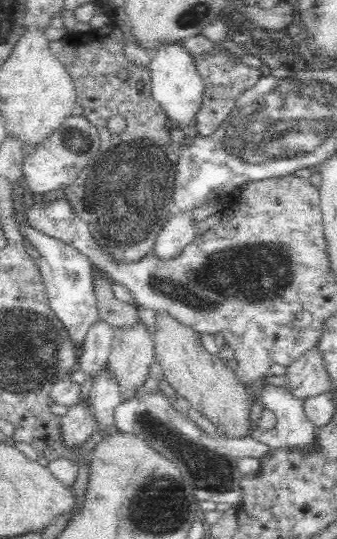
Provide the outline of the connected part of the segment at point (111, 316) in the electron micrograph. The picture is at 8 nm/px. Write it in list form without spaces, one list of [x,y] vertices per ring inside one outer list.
[[[94,268],[94,289],[99,320],[111,329],[134,329],[141,323],[135,305],[121,302],[113,295],[112,281],[103,272]]]

